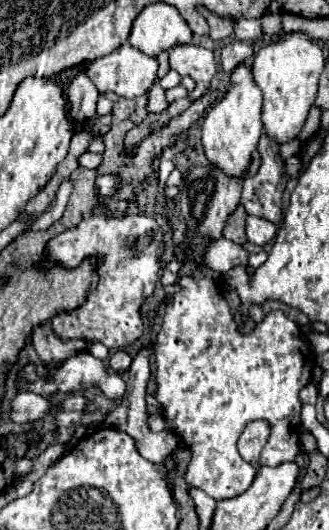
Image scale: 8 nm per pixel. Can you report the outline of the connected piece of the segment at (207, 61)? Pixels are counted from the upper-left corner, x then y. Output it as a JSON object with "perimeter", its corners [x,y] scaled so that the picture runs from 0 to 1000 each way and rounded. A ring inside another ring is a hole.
{"perimeter":[[[590,83],[529,87],[517,94],[517,125],[541,140],[578,140],[596,151],[590,170],[574,175],[581,191],[608,185],[638,166],[638,151],[657,140],[650,98]]]}

